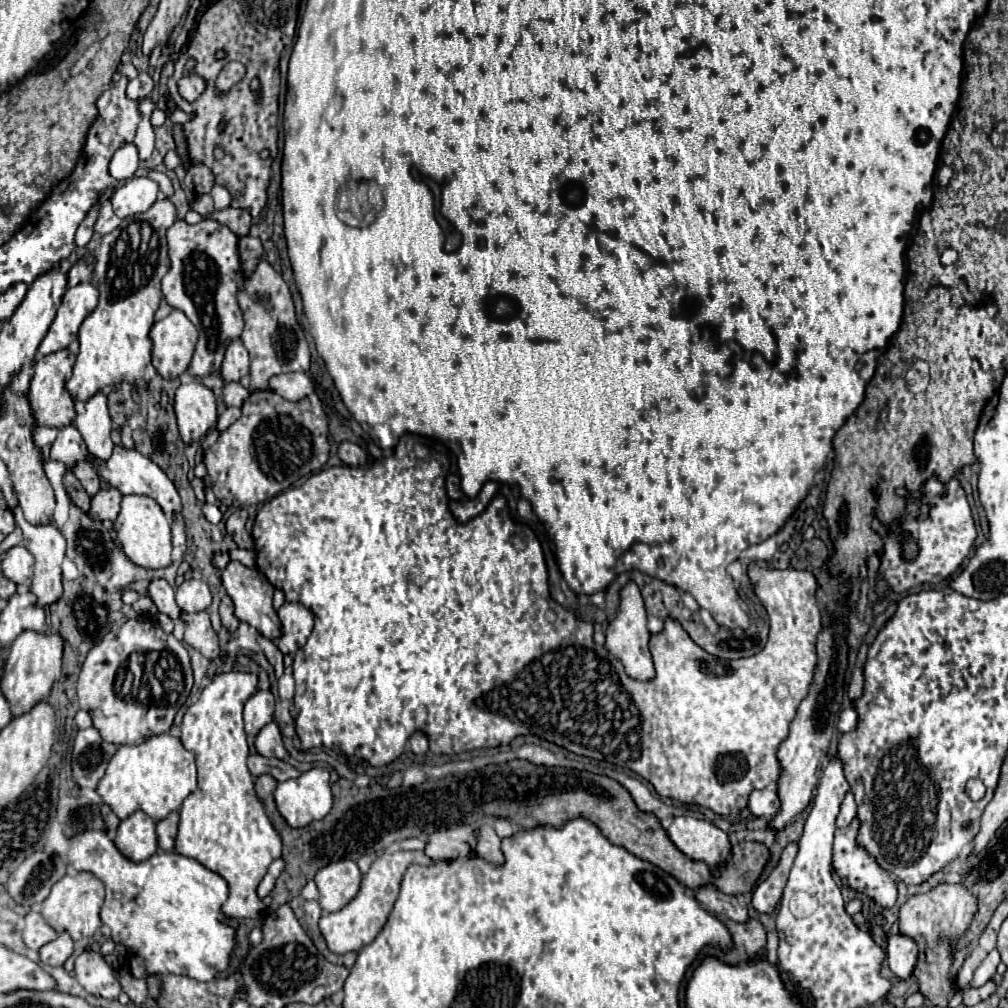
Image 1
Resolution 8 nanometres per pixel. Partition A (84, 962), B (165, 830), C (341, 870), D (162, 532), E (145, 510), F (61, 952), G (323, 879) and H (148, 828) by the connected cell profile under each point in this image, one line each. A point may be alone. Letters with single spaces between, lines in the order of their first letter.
A
B
C G
D E
F
H

